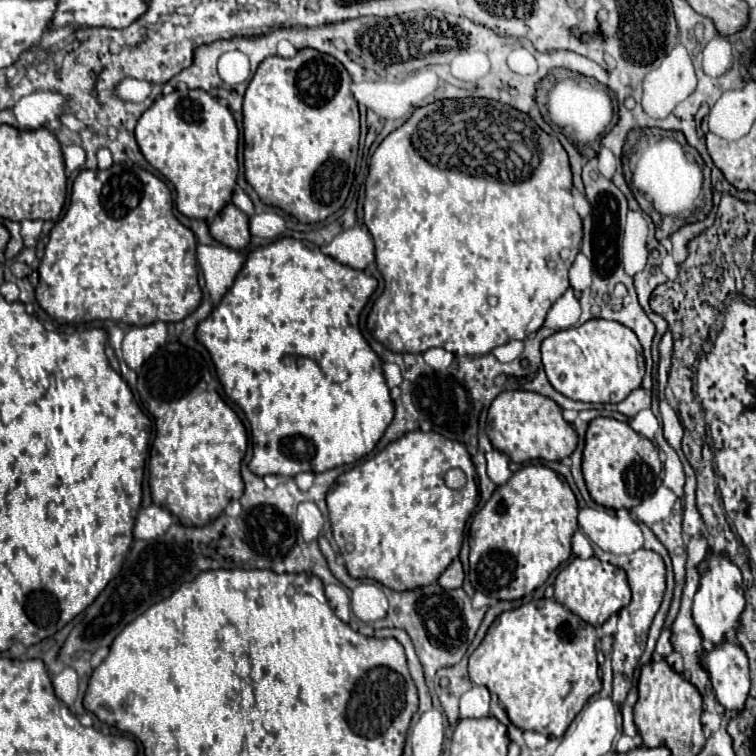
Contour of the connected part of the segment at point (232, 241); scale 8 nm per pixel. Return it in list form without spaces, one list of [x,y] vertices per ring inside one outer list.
[[[228,203],[220,211],[220,215],[216,215],[216,219],[210,223],[210,235],[222,245],[242,251],[250,243],[248,215],[242,213],[236,205]]]

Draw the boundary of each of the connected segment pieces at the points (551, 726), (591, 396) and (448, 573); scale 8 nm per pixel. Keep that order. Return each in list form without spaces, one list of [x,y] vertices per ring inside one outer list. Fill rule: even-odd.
[[[534,599],[494,619],[482,643],[468,659],[468,675],[472,683],[484,685],[490,693],[498,695],[514,727],[522,731],[538,731],[550,737],[562,737],[584,703],[592,695],[600,693],[602,683],[598,677],[596,639],[596,629],[556,599]]]
[[[590,319],[580,327],[556,331],[542,341],[542,365],[552,387],[576,401],[584,403],[620,403],[634,389],[640,387],[644,377],[644,357],[640,341],[632,329],[608,321]]]
[[[454,559],[452,565],[438,577],[438,585],[442,589],[458,589],[462,587],[462,581],[464,581],[464,571],[460,559]]]

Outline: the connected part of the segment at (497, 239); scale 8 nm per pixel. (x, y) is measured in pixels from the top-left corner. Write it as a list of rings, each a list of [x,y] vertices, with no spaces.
[[[444,99],[444,101],[436,101],[436,103],[430,103],[426,107],[418,107],[412,117],[402,125],[398,127],[396,131],[392,131],[374,151],[372,159],[370,159],[370,171],[368,171],[368,179],[366,179],[366,199],[364,199],[364,223],[368,225],[372,237],[374,237],[374,243],[376,243],[376,265],[378,265],[378,271],[382,273],[384,277],[384,291],[382,295],[374,301],[372,305],[372,311],[368,313],[368,319],[366,319],[366,327],[368,331],[374,335],[374,339],[378,339],[384,347],[388,347],[390,351],[394,353],[424,353],[428,351],[430,347],[444,347],[448,351],[452,351],[456,357],[462,357],[462,355],[486,355],[490,353],[494,347],[500,347],[512,339],[526,339],[530,333],[536,333],[542,323],[544,323],[544,317],[548,313],[548,309],[552,307],[552,303],[564,295],[564,291],[568,289],[568,253],[570,253],[570,265],[574,261],[574,257],[578,255],[580,251],[580,241],[583,237],[583,224],[578,217],[578,213],[574,211],[572,207],[572,195],[570,195],[570,189],[572,189],[572,173],[570,173],[570,163],[568,163],[568,155],[564,151],[564,147],[560,145],[558,139],[552,139],[548,133],[544,133],[526,113],[506,105],[506,103],[500,103],[500,101],[490,101],[490,99]]]

